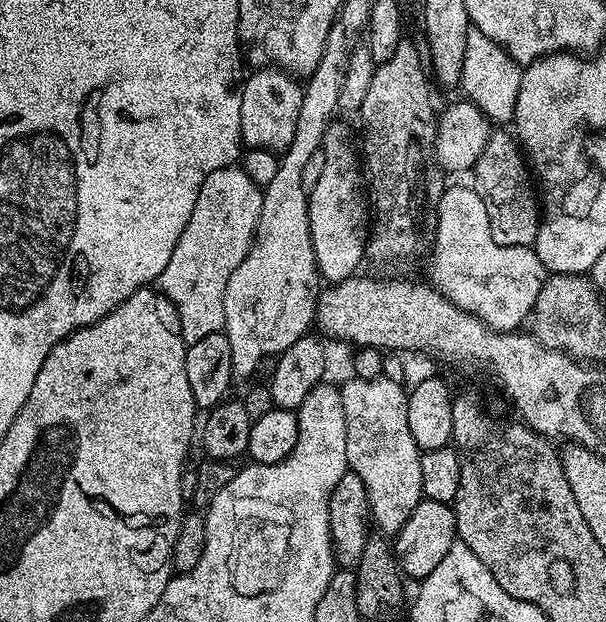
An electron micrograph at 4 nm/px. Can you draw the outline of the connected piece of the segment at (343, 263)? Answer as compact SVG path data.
M339 121L328 124L324 134L324 164L322 177L318 177L318 185L308 193L307 216L310 221L310 237L316 258L316 268L329 284L341 283L344 279L353 278L360 267L360 262L365 262L368 236L370 234L370 199L366 194L366 179L362 174L362 159L358 154L358 147L352 144L352 135L348 127Z

